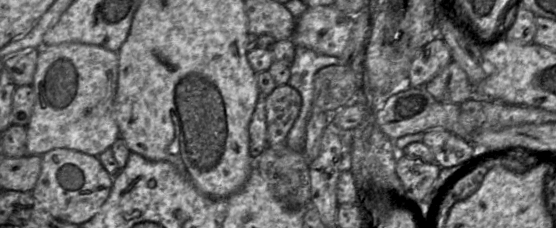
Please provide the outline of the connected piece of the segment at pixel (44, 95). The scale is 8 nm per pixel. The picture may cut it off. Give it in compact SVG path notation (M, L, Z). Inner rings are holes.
M66 42L39 49L32 82L35 103L27 130L27 155L67 148L98 156L120 137L112 116L117 90L118 52L92 44Z

